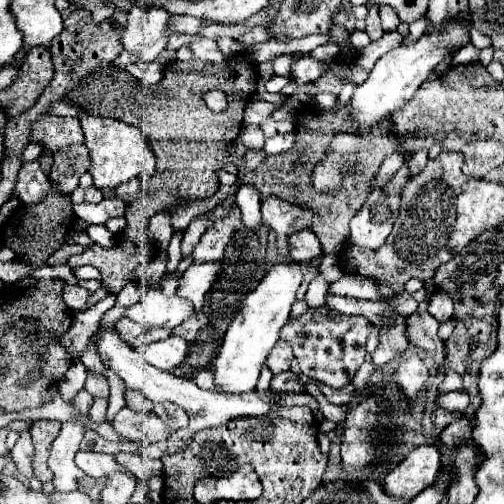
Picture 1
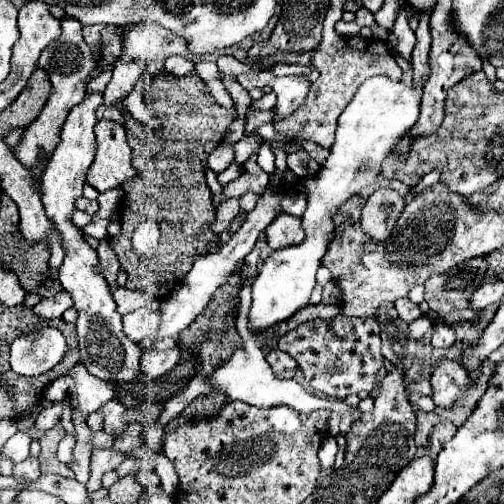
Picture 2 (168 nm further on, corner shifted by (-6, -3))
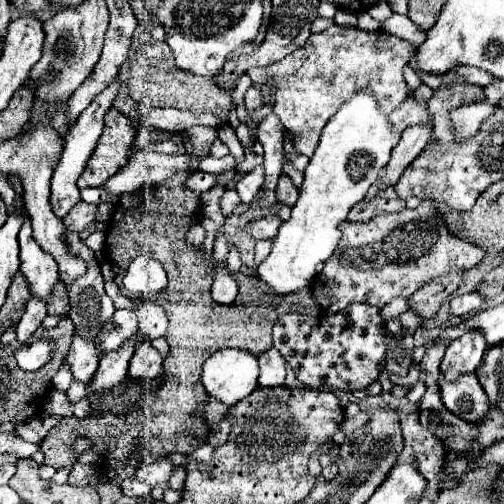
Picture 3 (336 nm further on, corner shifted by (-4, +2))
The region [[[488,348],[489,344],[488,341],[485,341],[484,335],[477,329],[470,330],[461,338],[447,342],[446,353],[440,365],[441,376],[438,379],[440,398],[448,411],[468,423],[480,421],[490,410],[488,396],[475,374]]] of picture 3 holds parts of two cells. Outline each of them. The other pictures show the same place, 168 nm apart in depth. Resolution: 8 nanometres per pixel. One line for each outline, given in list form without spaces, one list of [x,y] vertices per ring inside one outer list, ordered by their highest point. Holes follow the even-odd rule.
[[[477,329],[468,331],[461,338],[455,338],[455,341],[447,342],[440,365],[441,375],[452,381],[460,374],[475,372],[488,348],[488,341]]]
[[[475,372],[458,375],[452,381],[439,376],[440,398],[448,411],[468,423],[480,421],[490,410],[487,394]]]

